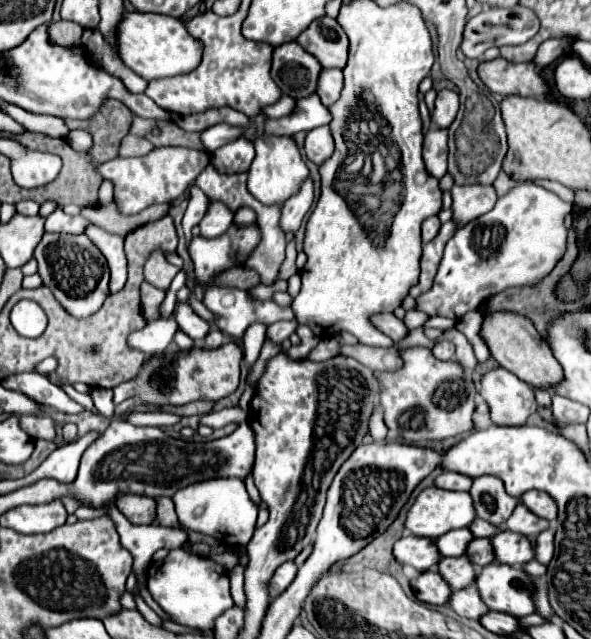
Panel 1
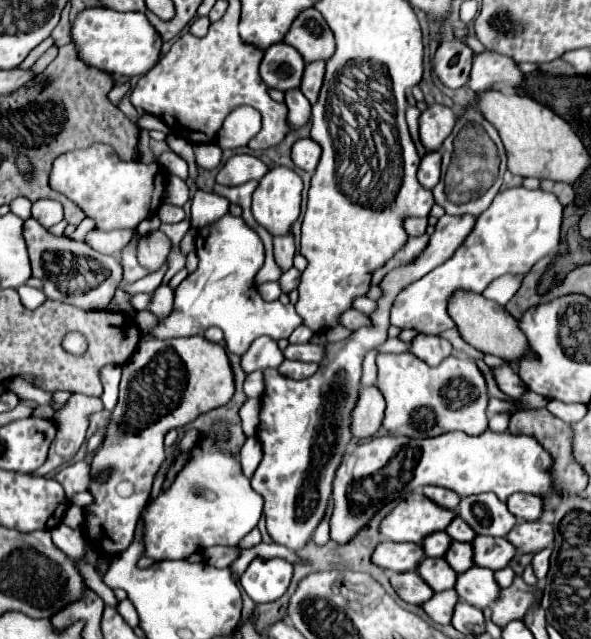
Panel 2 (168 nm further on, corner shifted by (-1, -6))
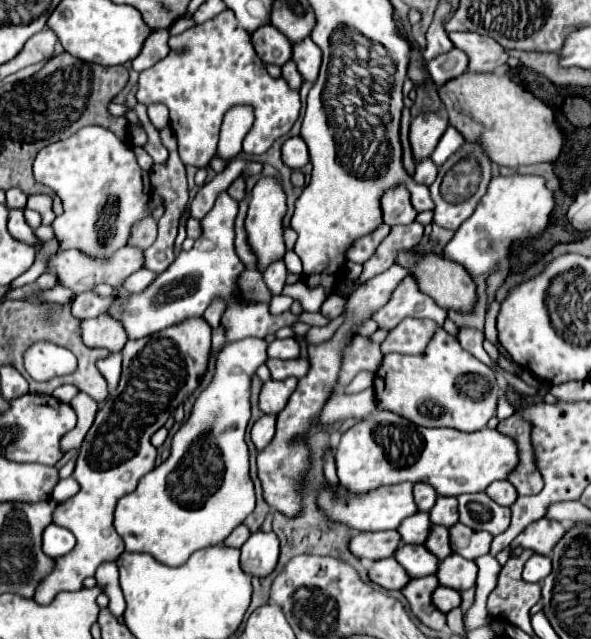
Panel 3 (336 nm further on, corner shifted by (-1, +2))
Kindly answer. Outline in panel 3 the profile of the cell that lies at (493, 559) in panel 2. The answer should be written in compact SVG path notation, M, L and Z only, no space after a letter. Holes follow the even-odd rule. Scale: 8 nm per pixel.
M453 524L449 528L449 540L453 554L459 554L467 560L475 560L489 552L493 536L489 536L487 532L475 532L463 524Z

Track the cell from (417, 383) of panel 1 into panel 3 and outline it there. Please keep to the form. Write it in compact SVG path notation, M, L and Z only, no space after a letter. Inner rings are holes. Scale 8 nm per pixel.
M443 328L435 330L429 346L419 356L387 354L375 374L375 398L379 408L397 412L417 426L455 428L461 432L475 432L487 426L495 416L499 386L495 372L479 362L473 354L461 348L457 338Z

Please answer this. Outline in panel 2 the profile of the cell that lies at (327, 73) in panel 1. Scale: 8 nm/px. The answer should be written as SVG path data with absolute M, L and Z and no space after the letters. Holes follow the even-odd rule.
M313 62L305 66L305 74L303 74L303 84L301 84L301 92L307 96L307 100L311 104L315 104L315 100L319 98L319 90L323 86L323 76L325 76L325 62Z

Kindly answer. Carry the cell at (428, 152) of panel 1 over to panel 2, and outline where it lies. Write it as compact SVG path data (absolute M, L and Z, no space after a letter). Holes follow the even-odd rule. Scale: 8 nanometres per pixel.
M439 150L427 152L427 154L423 156L423 160L421 160L421 164L419 164L417 178L419 178L419 182L421 182L425 188L429 188L429 190L435 188L435 184L437 184L439 178L441 178L441 152L439 152Z

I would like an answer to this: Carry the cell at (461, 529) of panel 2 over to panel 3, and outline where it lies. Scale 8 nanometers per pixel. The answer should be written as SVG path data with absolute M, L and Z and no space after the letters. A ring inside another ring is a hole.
M439 496L435 500L435 508L431 508L431 512L429 512L429 520L431 520L431 524L441 524L445 528L451 528L453 524L457 524L459 522L457 498Z

